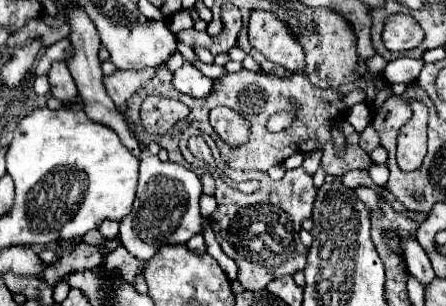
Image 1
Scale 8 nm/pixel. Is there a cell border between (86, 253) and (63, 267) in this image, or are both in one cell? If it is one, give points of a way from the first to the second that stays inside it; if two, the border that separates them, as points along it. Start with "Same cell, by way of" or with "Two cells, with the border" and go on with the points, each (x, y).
Same cell, by way of (79, 257)

